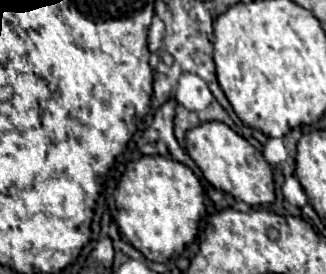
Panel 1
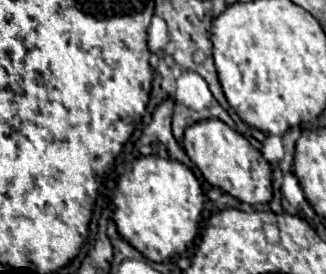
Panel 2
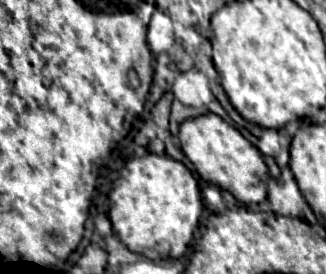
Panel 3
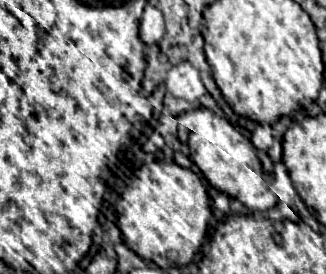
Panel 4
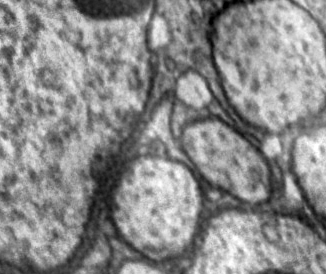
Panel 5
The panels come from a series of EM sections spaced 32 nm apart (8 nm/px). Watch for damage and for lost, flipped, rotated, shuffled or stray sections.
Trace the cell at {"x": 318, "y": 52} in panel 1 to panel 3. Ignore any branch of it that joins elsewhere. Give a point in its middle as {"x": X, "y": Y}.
{"x": 271, "y": 56}

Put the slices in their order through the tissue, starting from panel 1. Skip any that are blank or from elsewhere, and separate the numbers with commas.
1, 2, 5, 4, 3

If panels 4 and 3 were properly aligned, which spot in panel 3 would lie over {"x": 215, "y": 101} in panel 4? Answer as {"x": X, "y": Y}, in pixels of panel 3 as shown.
{"x": 223, "y": 108}

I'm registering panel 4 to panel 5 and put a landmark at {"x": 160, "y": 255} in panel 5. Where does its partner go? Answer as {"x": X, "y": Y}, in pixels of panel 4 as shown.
{"x": 168, "y": 262}

